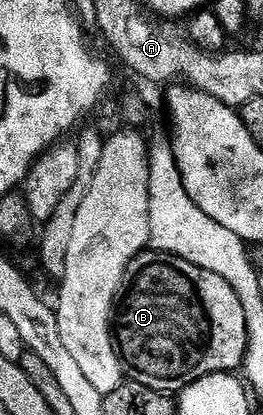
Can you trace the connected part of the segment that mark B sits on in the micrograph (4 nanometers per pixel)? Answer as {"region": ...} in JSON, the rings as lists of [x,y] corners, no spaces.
{"region":[[[144,250],[125,270],[123,283],[113,316],[113,339],[128,381],[149,386],[149,390],[178,394],[206,376],[242,369],[247,353],[245,309],[221,274],[201,270],[201,266],[193,266],[193,262],[185,262],[180,256]]]}

